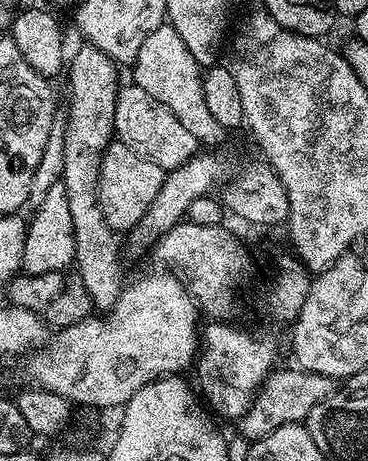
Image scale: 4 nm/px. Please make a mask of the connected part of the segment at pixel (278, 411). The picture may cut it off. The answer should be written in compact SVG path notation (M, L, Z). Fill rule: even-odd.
M291 367L285 368L284 371L272 370L267 376L249 409L237 420L238 434L242 438L248 441L264 439L269 437L269 433L273 433L273 429L281 429L281 425L303 423L307 414L313 409L313 405L321 405L325 397L335 394L337 383L330 375Z

